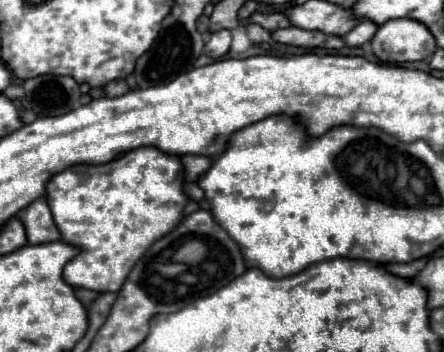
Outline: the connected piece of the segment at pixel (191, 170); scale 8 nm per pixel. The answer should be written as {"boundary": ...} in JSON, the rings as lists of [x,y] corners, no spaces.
{"boundary":[[[183,156],[181,158],[181,164],[185,168],[185,180],[187,182],[195,182],[209,166],[211,166],[211,160],[207,156]]]}

